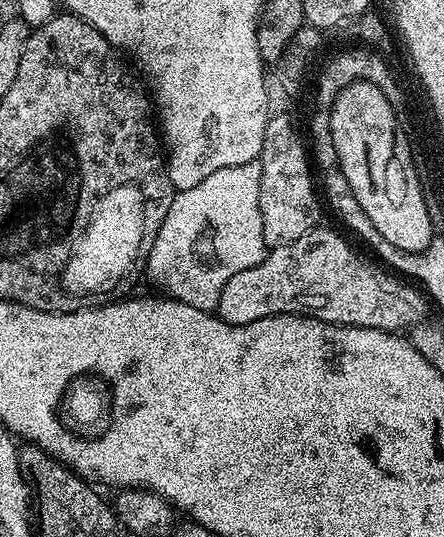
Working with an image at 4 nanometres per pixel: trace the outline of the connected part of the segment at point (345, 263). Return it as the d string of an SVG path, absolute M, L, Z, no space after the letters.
M314 227L294 244L269 249L266 257L256 266L240 270L240 274L228 278L228 286L224 286L218 299L216 315L229 324L247 324L265 316L311 316L329 324L397 333L409 330L427 319L427 297L413 283L391 274L385 267L377 268L372 261L358 256L357 250L340 233L322 227Z

